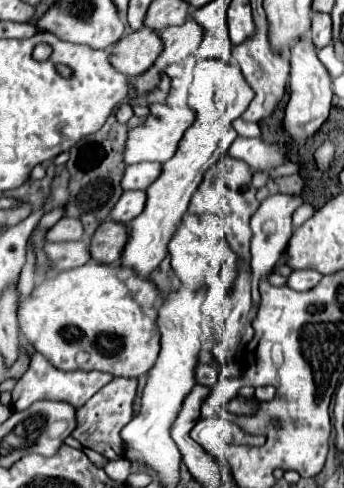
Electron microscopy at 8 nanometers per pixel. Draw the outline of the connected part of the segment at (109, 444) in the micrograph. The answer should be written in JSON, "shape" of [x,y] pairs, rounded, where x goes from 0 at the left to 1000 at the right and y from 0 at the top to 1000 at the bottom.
{"shape":[[[334,773],[317,781],[270,818],[259,818],[253,830],[241,830],[224,842],[224,879],[212,883],[212,895],[241,912],[282,928],[294,928],[311,941],[358,941],[358,900],[352,879],[387,859],[387,826],[398,814],[398,777],[358,777]]]}

